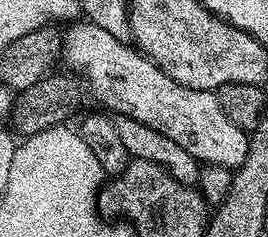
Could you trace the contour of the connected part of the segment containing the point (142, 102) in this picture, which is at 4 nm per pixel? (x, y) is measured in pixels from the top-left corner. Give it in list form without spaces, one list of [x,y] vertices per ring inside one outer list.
[[[72,22],[68,26],[72,27],[66,28],[61,63],[67,66],[64,68],[68,72],[86,80],[90,94],[92,91],[108,107],[108,112],[132,118],[155,129],[204,164],[212,163],[215,167],[228,169],[242,165],[247,156],[248,132],[230,120],[214,90],[186,88],[167,75],[143,51],[113,37],[113,33],[101,29],[101,25],[79,22]]]

